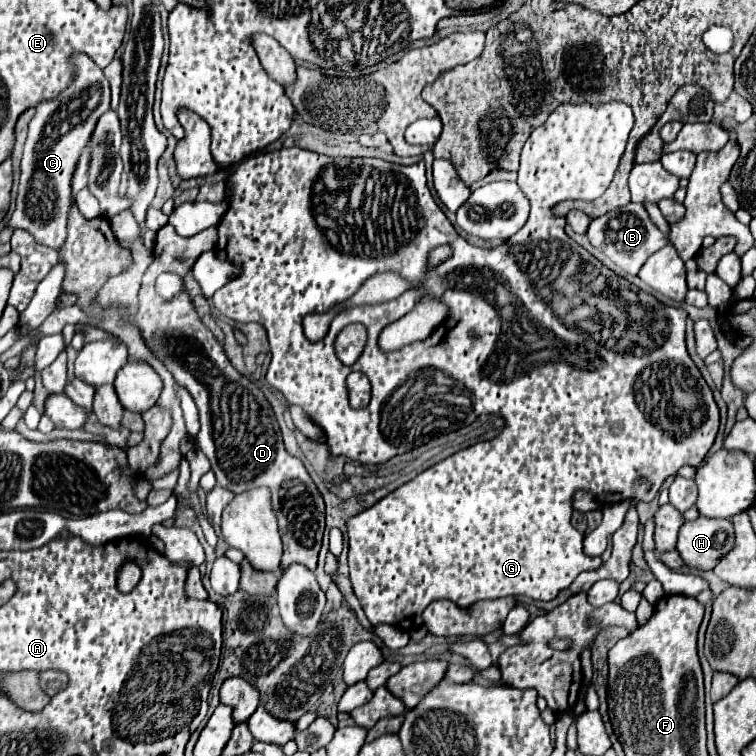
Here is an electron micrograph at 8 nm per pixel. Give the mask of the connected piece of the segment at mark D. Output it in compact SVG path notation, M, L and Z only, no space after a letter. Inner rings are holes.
M171 224L163 226L157 232L155 254L159 256L155 256L153 264L143 276L137 320L147 346L167 366L177 384L189 390L199 408L201 432L197 436L197 442L209 458L217 482L235 494L241 494L253 486L271 488L275 514L279 518L279 530L283 538L281 564L289 566L293 562L299 562L305 564L309 570L315 570L325 530L325 504L303 462L285 450L271 404L255 382L251 382L247 376L243 376L231 366L221 342L197 316L197 310L187 290L175 294L171 302L163 300L155 292L155 280L159 274L173 272L179 278L185 278L185 274L191 272L191 264L195 264L197 256L215 248L215 240L217 228L207 228L205 232L195 234L193 238L181 238L171 228ZM233 424L235 448L229 444Z

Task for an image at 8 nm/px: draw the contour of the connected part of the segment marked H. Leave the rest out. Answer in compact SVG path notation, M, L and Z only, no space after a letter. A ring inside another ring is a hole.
M703 518L685 522L679 530L677 550L687 566L699 570L713 570L715 564L735 546L735 532L731 520Z

